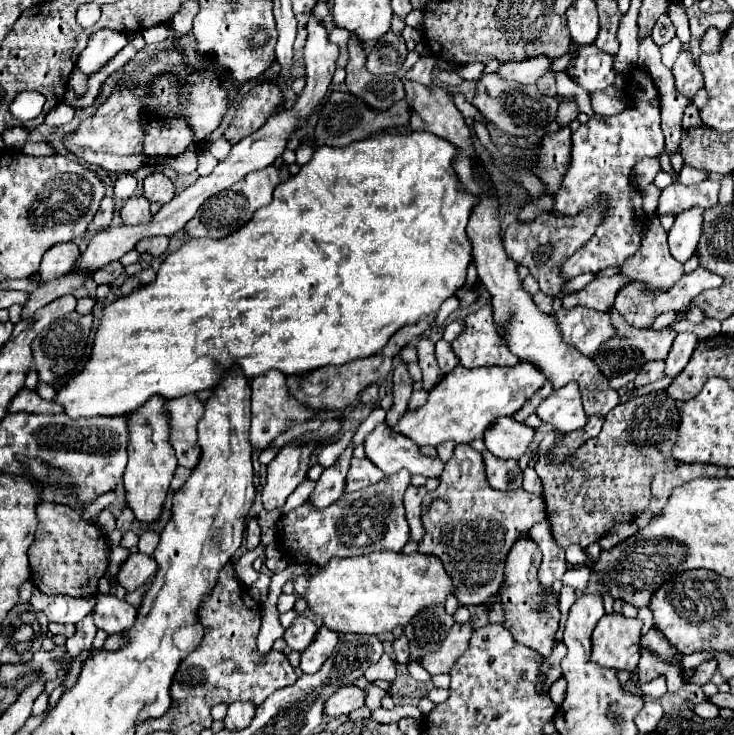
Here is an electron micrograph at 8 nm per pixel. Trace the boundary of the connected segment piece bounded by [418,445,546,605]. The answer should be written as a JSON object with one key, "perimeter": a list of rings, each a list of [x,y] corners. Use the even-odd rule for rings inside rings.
{"perimeter":[[[456,445],[452,459],[444,467],[444,477],[440,479],[440,487],[436,491],[430,491],[424,497],[424,509],[428,509],[428,513],[430,513],[430,505],[436,499],[444,499],[448,503],[448,511],[440,521],[432,521],[430,515],[424,517],[426,535],[424,535],[424,541],[418,545],[418,551],[440,557],[446,573],[452,577],[452,583],[456,585],[454,597],[458,599],[460,605],[482,605],[500,591],[500,585],[504,583],[502,581],[504,561],[512,545],[520,537],[526,537],[534,523],[540,523],[546,519],[546,505],[542,503],[542,495],[532,495],[532,493],[526,493],[524,489],[514,489],[508,493],[492,489],[484,477],[482,455],[474,451],[470,445]]]}

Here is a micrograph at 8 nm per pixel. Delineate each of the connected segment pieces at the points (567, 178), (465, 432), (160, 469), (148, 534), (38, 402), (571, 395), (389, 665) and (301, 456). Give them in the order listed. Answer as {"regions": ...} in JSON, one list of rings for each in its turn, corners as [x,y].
{"regions":[[[[642,69],[632,71],[632,83],[626,91],[638,107],[624,109],[612,117],[592,117],[588,125],[580,125],[580,129],[572,133],[570,163],[564,173],[562,187],[554,195],[552,211],[556,215],[576,215],[588,209],[598,197],[606,197],[608,205],[612,205],[612,213],[608,213],[604,223],[596,229],[594,237],[564,261],[560,273],[564,279],[572,279],[582,273],[598,273],[606,267],[618,267],[636,253],[642,241],[646,221],[642,195],[638,189],[632,189],[630,173],[642,157],[658,157],[664,149],[664,135],[660,129],[660,95],[652,77]]],[[[518,363],[516,367],[478,367],[464,369],[458,365],[452,373],[444,375],[442,381],[430,391],[428,401],[416,411],[406,411],[402,421],[398,421],[392,431],[410,437],[420,447],[440,445],[444,441],[470,443],[482,439],[484,429],[498,417],[514,415],[544,383],[544,375],[528,363]]],[[[152,397],[152,401],[144,403],[136,413],[126,415],[130,427],[130,445],[128,445],[128,465],[124,471],[124,489],[126,489],[126,505],[134,511],[134,517],[144,523],[156,523],[162,515],[164,501],[170,489],[170,481],[176,471],[176,455],[168,443],[170,423],[164,413],[164,399]]],[[[146,529],[142,535],[140,535],[140,541],[138,541],[138,551],[140,553],[146,553],[152,557],[156,545],[158,545],[158,533],[154,529]]],[[[20,389],[20,393],[12,399],[12,405],[8,405],[8,413],[62,413],[62,407],[58,403],[50,403],[38,397],[38,393],[30,389]]],[[[572,381],[560,389],[554,389],[536,409],[536,415],[552,423],[554,429],[560,433],[570,433],[576,429],[582,429],[588,421],[584,409],[582,409],[582,397],[578,383]]],[[[384,653],[376,665],[368,667],[368,671],[364,673],[364,677],[366,677],[370,683],[374,683],[376,679],[394,681],[394,677],[396,677],[396,663]]],[[[288,443],[278,457],[266,467],[266,485],[262,487],[262,503],[266,511],[282,507],[286,497],[306,479],[310,469],[310,457],[316,451],[316,443],[298,447]]]]}

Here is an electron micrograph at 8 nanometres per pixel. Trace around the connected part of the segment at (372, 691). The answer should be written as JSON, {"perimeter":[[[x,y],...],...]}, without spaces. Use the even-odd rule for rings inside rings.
{"perimeter":[[[368,685],[366,689],[364,689],[364,701],[366,701],[366,705],[370,707],[370,709],[376,709],[376,707],[380,707],[380,701],[382,701],[382,697],[384,697],[384,691],[380,689],[380,687],[376,687],[376,685]]]}

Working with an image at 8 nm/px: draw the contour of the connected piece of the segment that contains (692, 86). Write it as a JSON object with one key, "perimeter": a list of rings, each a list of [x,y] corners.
{"perimeter":[[[680,53],[680,57],[674,63],[674,77],[676,89],[684,93],[688,99],[692,99],[694,93],[704,85],[700,69],[696,67],[696,61],[690,57],[690,53]]]}

